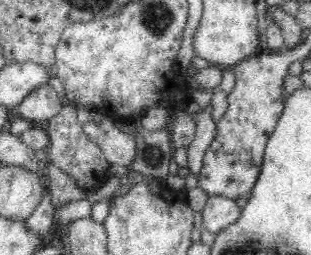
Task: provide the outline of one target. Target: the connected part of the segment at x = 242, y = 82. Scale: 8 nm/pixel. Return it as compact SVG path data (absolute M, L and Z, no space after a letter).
M261 51L254 56L231 66L235 84L230 88L227 110L221 118L215 118L215 138L205 150L202 166L196 176L196 186L209 196L237 199L249 195L256 183L262 165L262 156L267 140L273 134L282 113L284 97L283 81L288 74L287 64L279 64L279 74L269 66L269 56L277 58L281 51L272 54Z

